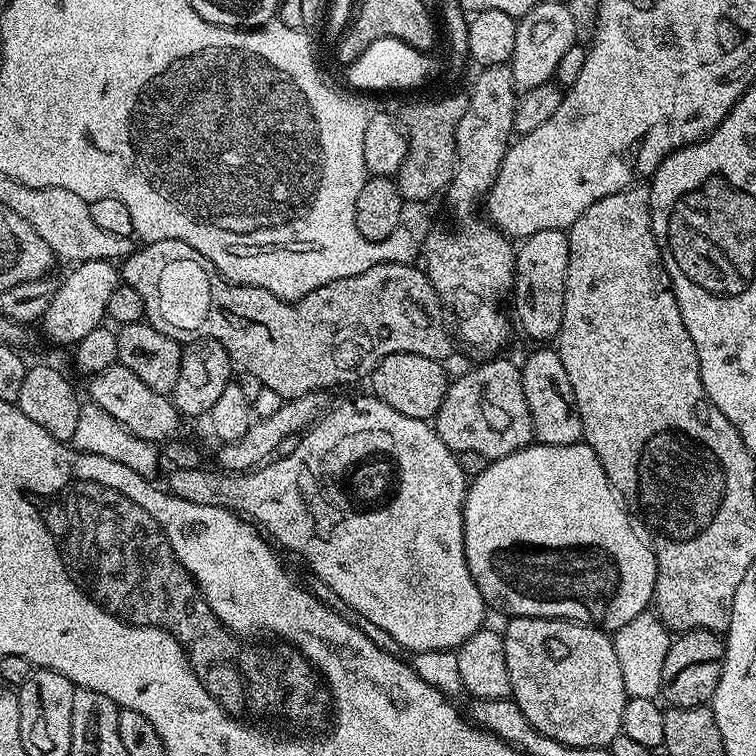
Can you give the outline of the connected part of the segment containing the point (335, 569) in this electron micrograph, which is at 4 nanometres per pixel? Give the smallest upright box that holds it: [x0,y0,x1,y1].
[166,394,486,653]

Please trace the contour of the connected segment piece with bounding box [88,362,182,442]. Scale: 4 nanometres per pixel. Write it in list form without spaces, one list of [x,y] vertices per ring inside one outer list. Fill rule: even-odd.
[[[117,362],[104,372],[95,373],[89,380],[92,380],[88,384],[91,403],[106,410],[106,414],[126,426],[130,434],[153,442],[168,442],[175,437],[172,435],[182,423],[180,412],[165,393],[150,390],[134,370],[126,370],[126,366]]]

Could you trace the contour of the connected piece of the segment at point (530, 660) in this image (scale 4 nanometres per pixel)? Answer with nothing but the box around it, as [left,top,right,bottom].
[502,616,628,748]

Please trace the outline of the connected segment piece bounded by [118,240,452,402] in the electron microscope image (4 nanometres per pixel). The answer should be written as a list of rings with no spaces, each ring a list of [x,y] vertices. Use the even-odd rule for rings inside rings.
[[[177,240],[147,241],[122,261],[118,271],[123,283],[142,294],[144,315],[154,330],[177,342],[218,342],[241,373],[253,375],[261,389],[269,388],[284,402],[371,377],[378,362],[390,358],[390,354],[409,352],[444,362],[452,352],[452,336],[444,325],[445,305],[428,281],[428,273],[412,262],[370,266],[362,274],[338,278],[338,282],[318,286],[318,290],[310,290],[310,294],[294,301],[279,300],[270,290],[249,284],[233,284],[194,246]]]

